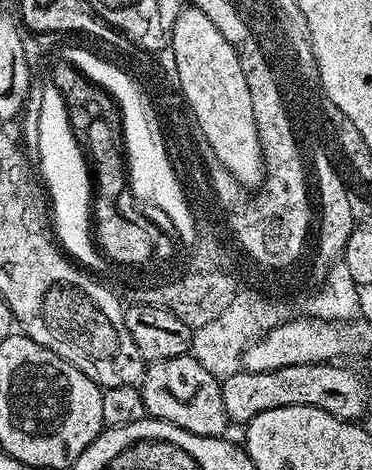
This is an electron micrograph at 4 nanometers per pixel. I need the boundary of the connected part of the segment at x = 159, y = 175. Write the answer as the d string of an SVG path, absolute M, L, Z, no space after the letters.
M68 46L63 50L60 58L65 64L77 66L85 77L113 97L121 114L120 136L124 155L127 159L129 193L133 194L138 201L150 204L154 209L162 212L170 220L175 230L173 230L175 237L178 240L186 238L189 245L192 236L194 236L192 222L190 222L186 205L182 201L182 194L178 190L178 184L172 178L172 172L170 172L170 168L168 168L168 164L164 160L164 152L162 152L162 142L160 142L160 136L158 136L156 120L154 120L152 110L150 110L146 98L142 96L142 92L122 72L118 72L116 68L112 68L112 66L100 62L98 58L94 58L94 50L89 47Z

